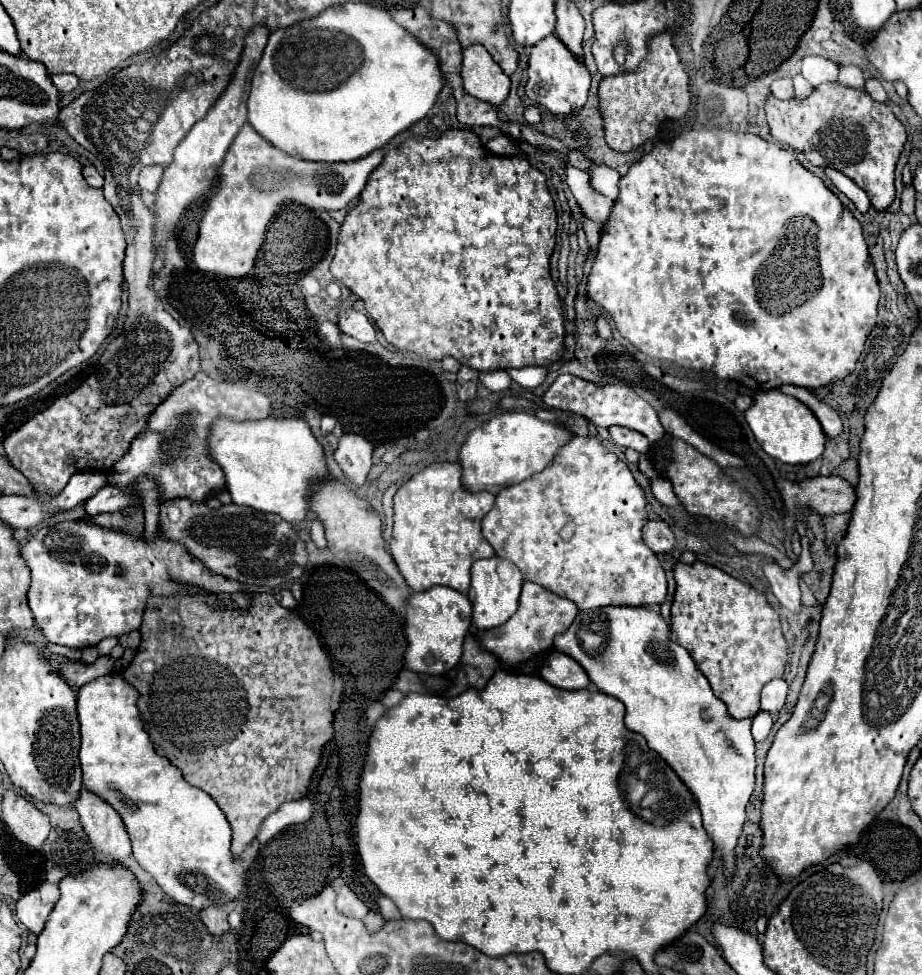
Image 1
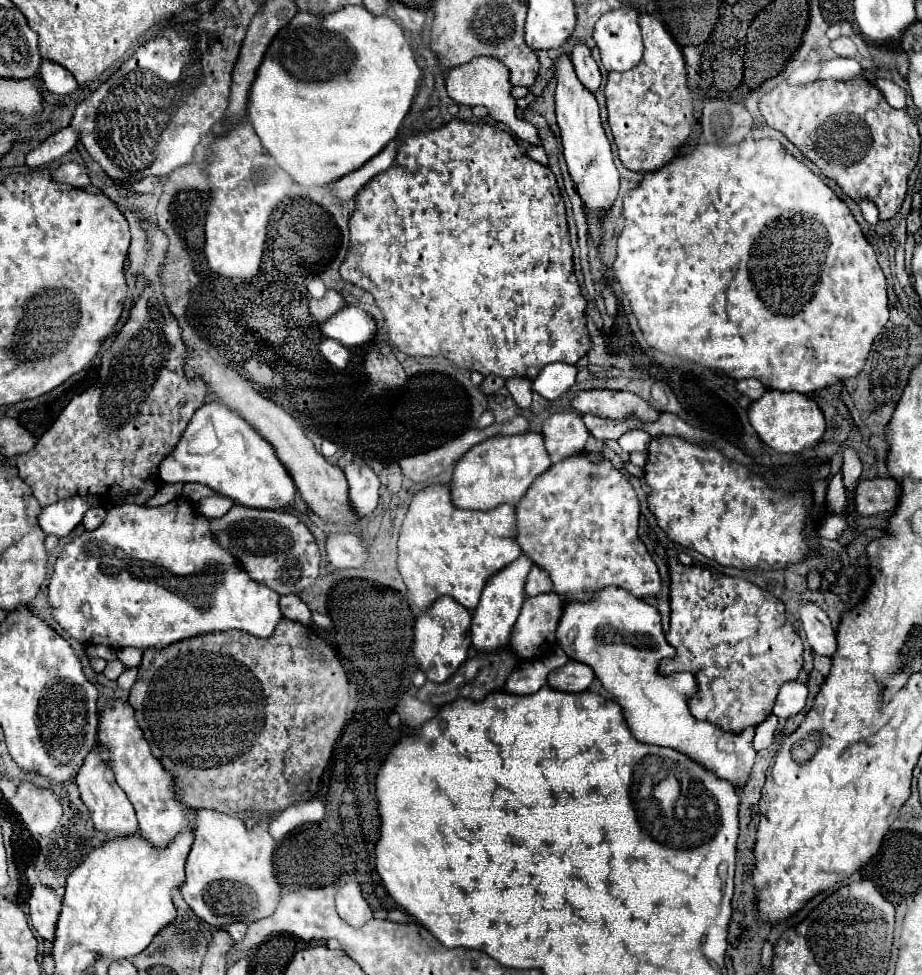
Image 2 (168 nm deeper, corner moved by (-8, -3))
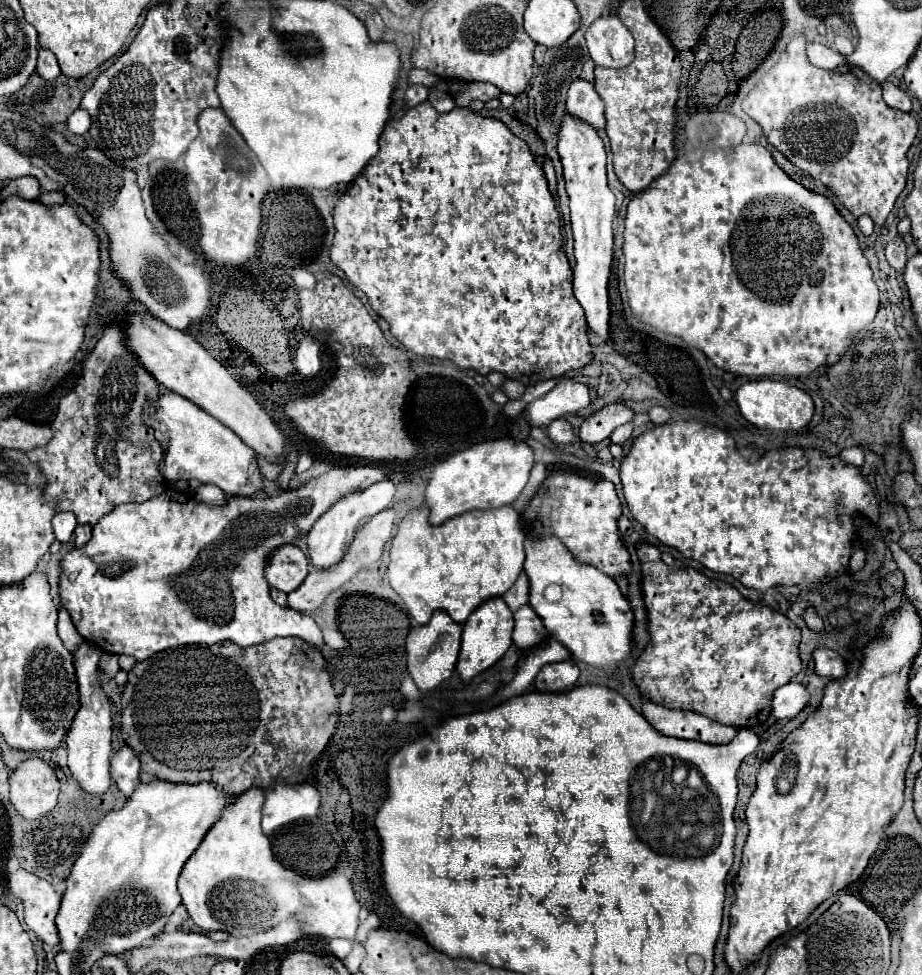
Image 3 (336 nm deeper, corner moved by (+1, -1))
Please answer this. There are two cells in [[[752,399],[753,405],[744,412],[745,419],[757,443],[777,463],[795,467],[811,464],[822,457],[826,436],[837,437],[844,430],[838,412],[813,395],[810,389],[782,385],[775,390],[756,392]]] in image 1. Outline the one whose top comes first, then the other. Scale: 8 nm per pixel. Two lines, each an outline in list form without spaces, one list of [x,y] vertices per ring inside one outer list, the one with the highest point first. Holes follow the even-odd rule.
[[[782,385],[778,390],[785,395],[793,396],[795,399],[801,400],[804,405],[807,405],[813,411],[821,426],[823,426],[826,436],[837,437],[843,432],[844,424],[838,412],[830,406],[827,406],[816,395],[813,395],[810,389],[795,385]]]
[[[778,389],[756,392],[752,399],[753,405],[744,412],[745,419],[757,443],[773,460],[801,467],[822,457],[826,443],[825,431],[813,411],[801,400],[785,395]]]

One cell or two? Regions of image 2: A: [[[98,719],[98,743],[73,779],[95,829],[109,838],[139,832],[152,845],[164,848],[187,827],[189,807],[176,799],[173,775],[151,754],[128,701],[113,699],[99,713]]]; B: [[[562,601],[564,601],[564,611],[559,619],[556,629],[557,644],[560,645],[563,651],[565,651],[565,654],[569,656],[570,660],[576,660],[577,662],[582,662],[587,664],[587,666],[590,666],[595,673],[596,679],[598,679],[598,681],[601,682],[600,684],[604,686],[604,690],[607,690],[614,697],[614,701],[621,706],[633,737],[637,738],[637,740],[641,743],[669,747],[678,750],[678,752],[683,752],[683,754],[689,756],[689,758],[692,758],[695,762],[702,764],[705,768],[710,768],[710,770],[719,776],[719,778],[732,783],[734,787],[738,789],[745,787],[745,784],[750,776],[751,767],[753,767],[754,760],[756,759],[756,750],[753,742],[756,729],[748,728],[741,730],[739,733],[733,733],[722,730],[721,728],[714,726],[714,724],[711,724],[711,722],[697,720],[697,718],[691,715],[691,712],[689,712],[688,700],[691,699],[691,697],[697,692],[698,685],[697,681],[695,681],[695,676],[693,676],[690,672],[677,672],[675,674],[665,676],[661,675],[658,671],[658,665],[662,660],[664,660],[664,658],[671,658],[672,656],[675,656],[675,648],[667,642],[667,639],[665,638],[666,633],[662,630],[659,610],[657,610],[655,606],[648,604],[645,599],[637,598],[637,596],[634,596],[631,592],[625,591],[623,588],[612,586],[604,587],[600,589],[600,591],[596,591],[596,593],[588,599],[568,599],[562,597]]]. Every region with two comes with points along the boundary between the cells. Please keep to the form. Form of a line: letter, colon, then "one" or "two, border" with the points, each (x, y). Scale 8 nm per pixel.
A: two, border (98, 743), (108, 751), (109, 765), (114, 778), (132, 805), (139, 831)
B: one

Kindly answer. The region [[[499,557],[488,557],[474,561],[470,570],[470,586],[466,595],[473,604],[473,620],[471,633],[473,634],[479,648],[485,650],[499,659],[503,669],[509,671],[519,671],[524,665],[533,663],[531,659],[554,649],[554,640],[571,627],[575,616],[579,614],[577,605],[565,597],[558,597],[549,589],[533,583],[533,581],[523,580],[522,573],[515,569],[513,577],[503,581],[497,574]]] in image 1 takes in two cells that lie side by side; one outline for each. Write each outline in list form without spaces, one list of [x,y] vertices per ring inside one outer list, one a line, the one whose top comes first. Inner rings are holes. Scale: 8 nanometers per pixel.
[[[494,556],[478,559],[471,566],[470,586],[466,595],[473,604],[473,628],[486,630],[503,625],[515,613],[519,604],[519,596],[524,583],[522,573],[519,569],[515,569],[513,577],[507,579],[507,581],[503,581],[497,574],[497,571],[495,571],[498,565],[499,557]]]
[[[524,580],[517,609],[506,623],[494,629],[471,629],[479,648],[485,650],[499,659],[503,669],[519,671],[524,665],[533,663],[531,659],[554,649],[554,640],[571,627],[575,616],[579,614],[577,605],[565,597],[558,597],[549,589]]]

